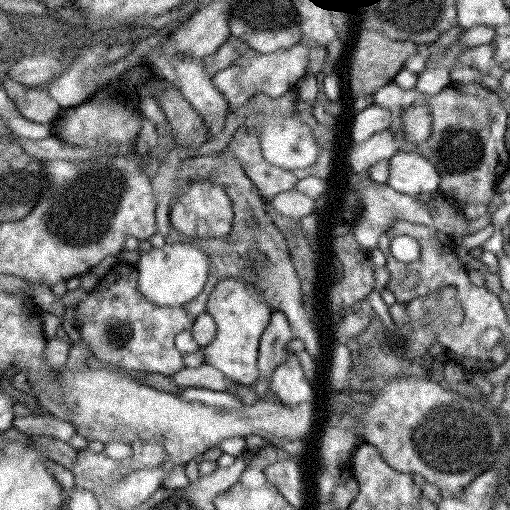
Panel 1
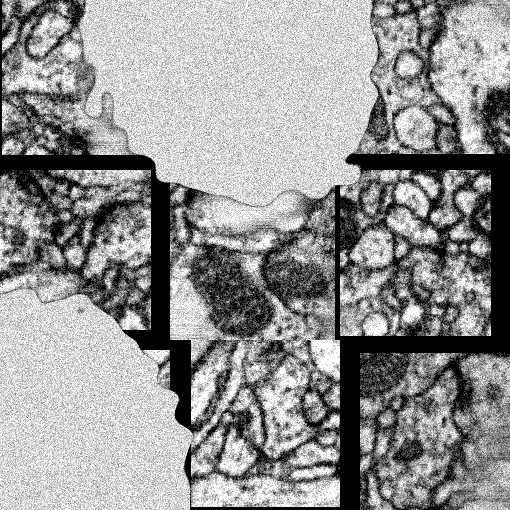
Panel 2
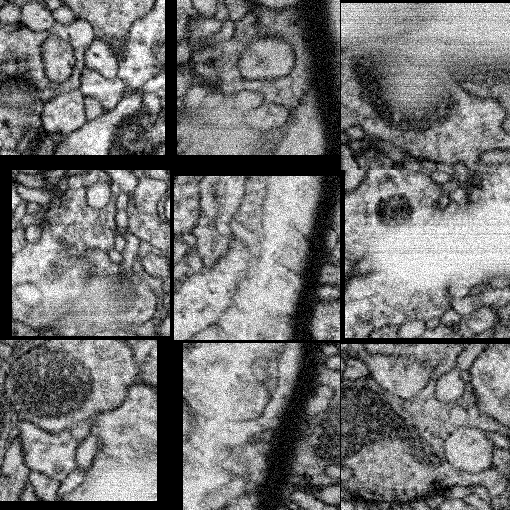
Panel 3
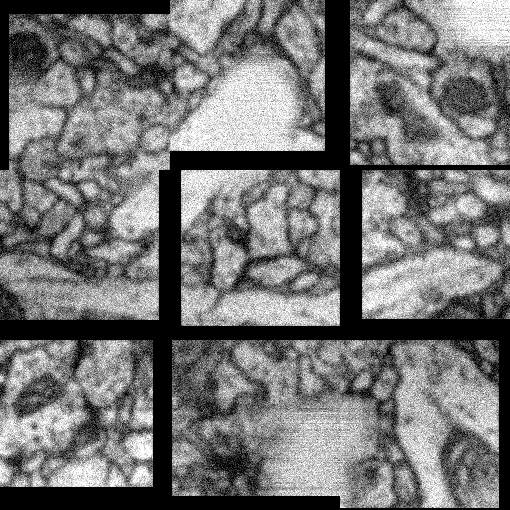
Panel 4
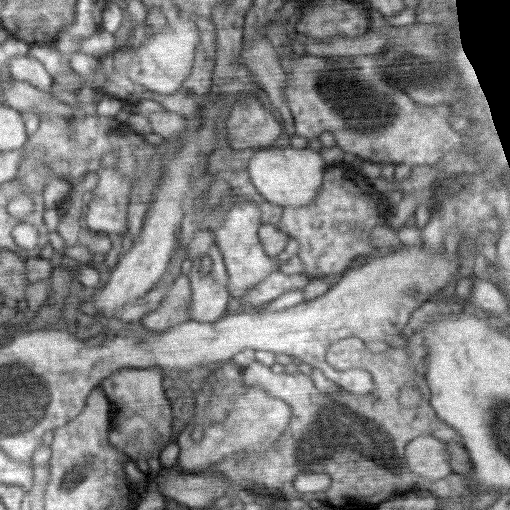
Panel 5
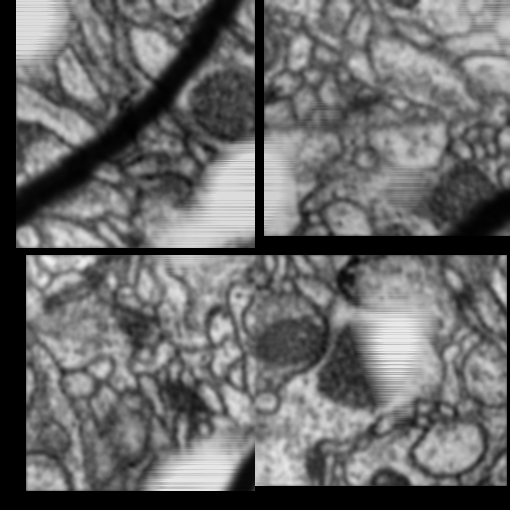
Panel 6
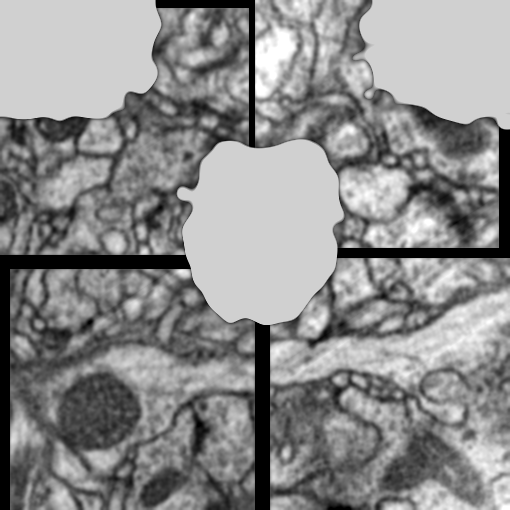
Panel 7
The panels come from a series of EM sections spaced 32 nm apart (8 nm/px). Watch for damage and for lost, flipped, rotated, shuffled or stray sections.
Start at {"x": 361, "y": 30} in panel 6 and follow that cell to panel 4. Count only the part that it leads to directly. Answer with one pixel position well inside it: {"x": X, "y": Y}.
{"x": 400, "y": 227}

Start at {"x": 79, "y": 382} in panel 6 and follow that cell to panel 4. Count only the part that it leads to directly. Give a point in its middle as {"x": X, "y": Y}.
{"x": 188, "y": 79}

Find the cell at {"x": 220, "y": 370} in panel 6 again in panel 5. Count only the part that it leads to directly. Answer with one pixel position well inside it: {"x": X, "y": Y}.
{"x": 21, "y": 97}

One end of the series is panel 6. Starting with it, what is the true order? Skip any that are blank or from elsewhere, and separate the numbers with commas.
6, 3, 1, 2, 5, 7, 4

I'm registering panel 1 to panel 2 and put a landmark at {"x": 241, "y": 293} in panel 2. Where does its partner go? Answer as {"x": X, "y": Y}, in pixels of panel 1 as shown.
{"x": 77, "y": 203}

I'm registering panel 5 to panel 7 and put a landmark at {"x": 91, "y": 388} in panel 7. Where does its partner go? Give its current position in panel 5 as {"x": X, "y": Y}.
{"x": 1, "y": 377}

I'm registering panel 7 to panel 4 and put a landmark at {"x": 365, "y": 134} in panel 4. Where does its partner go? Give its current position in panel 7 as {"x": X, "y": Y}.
{"x": 408, "y": 148}

